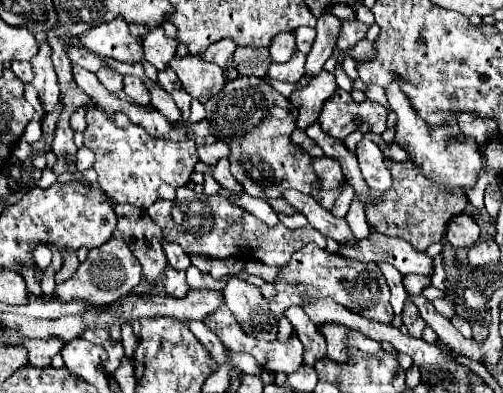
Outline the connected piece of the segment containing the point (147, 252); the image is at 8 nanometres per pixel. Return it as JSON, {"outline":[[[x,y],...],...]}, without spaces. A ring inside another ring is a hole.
{"outline":[[[120,204],[114,206],[114,212],[118,216],[114,238],[128,242],[132,254],[142,264],[144,278],[148,278],[150,282],[162,278],[168,262],[162,248],[164,234],[160,226],[148,216],[146,210],[140,210],[136,206]]]}

